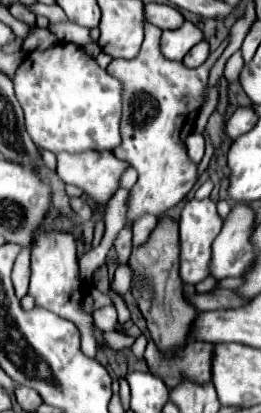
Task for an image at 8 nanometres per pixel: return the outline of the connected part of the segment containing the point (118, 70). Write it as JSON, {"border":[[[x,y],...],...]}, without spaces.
{"border":[[[144,19],[144,43],[138,57],[130,61],[114,59],[108,65],[108,71],[124,83],[124,109],[120,125],[122,143],[114,149],[114,155],[118,159],[124,159],[138,171],[138,181],[130,189],[128,197],[128,227],[132,227],[134,221],[146,213],[160,217],[162,213],[178,205],[194,187],[198,179],[196,163],[190,163],[184,141],[194,131],[208,73],[229,43],[227,37],[214,53],[210,53],[208,61],[202,67],[190,69],[180,61],[162,57],[160,35],[162,29]]]}

